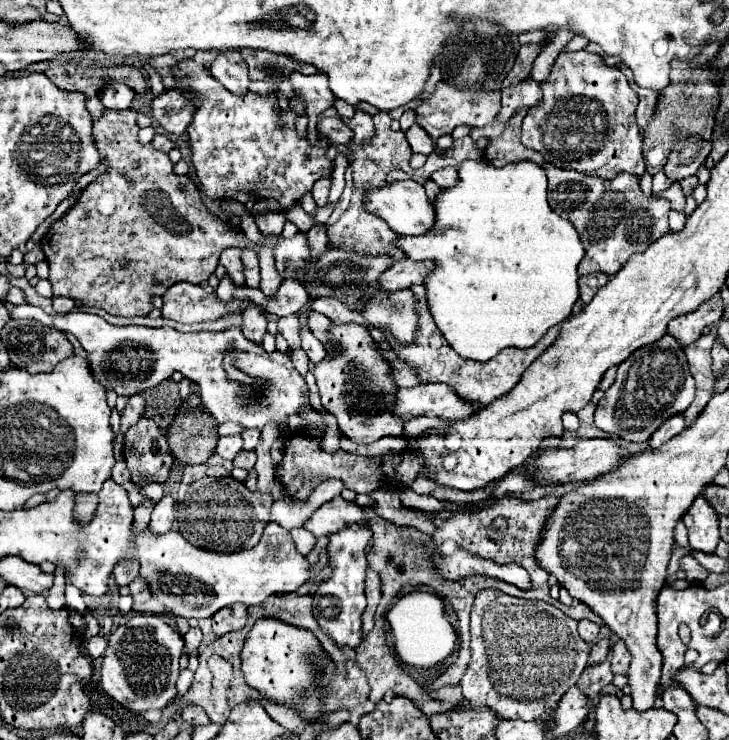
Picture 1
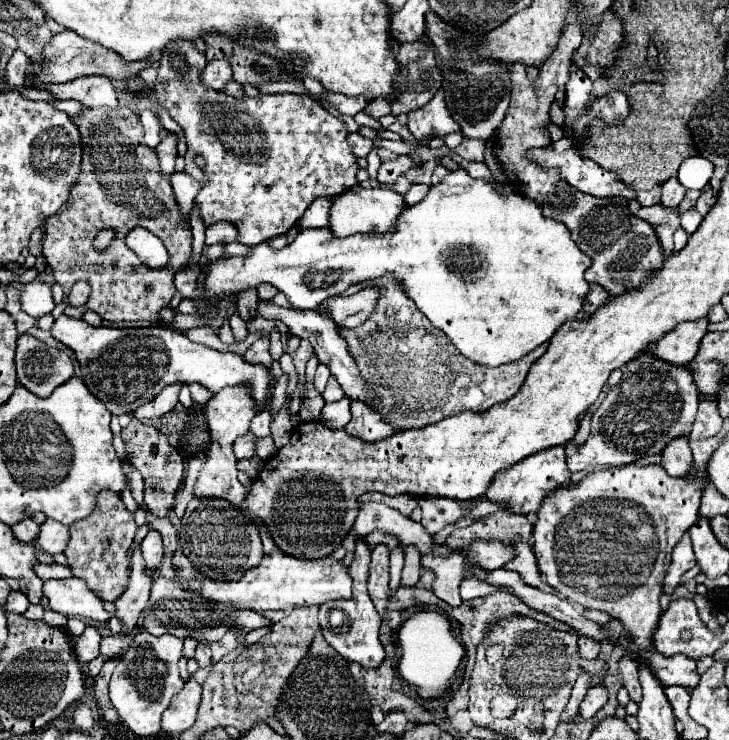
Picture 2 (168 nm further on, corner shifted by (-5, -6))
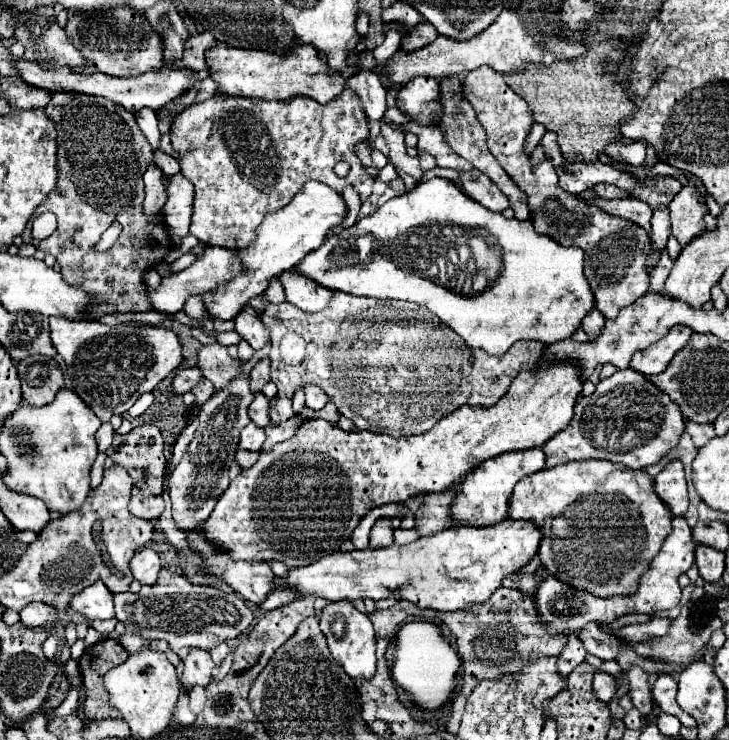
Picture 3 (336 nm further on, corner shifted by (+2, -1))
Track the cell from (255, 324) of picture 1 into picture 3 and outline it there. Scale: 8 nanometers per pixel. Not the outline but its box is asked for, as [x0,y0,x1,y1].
[168,374,256,530]

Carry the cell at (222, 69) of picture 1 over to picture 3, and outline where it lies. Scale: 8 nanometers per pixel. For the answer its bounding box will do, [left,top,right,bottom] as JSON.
[16,58,194,112]

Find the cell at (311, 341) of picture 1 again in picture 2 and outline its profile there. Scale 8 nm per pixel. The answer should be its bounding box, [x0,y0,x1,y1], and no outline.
[315,365,329,393]

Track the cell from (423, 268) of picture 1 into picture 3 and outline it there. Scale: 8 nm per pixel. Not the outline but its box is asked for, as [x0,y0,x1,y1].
[280,272,334,312]

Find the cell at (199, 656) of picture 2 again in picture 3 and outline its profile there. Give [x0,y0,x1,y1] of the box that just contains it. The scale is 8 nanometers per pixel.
[182,648,214,688]

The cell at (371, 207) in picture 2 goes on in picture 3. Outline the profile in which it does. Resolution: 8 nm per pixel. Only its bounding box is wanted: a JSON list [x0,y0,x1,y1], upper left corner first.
[204,182,348,320]

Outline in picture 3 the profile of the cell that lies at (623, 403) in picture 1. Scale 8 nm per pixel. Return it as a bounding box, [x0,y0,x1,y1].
[542,368,684,470]

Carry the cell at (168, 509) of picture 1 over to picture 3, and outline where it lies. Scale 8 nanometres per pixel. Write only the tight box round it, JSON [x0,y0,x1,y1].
[130,548,160,584]

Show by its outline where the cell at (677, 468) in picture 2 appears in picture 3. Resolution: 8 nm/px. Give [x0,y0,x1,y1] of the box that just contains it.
[654,460,688,516]

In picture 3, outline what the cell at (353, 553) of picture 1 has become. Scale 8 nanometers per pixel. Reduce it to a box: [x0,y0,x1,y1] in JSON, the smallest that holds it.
[316,600,376,680]

